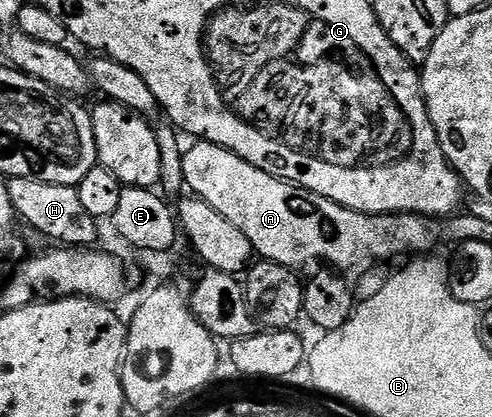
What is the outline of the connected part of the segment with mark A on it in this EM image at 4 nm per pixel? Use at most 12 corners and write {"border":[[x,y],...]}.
{"border":[[232,150],[182,153],[187,189],[262,260],[334,270],[430,254],[437,219],[371,214]]}

